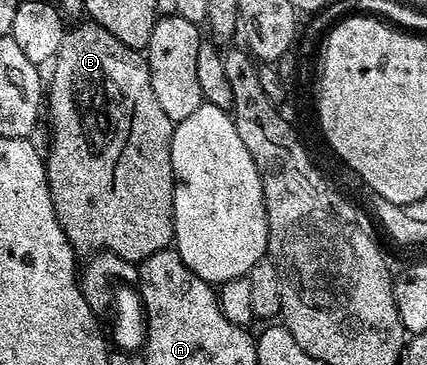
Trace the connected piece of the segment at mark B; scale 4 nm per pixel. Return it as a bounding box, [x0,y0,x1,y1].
[44,19,176,263]

